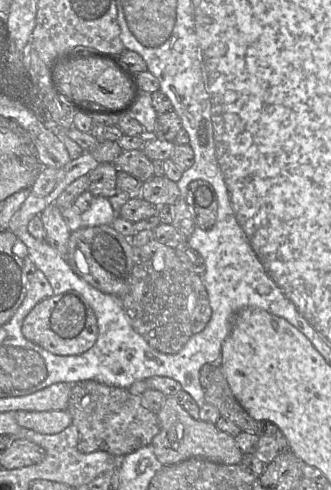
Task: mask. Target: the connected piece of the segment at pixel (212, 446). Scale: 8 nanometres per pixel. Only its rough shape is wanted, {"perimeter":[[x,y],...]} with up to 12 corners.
{"perimeter":[[166,398],[150,443],[162,465],[239,464],[235,438]]}

